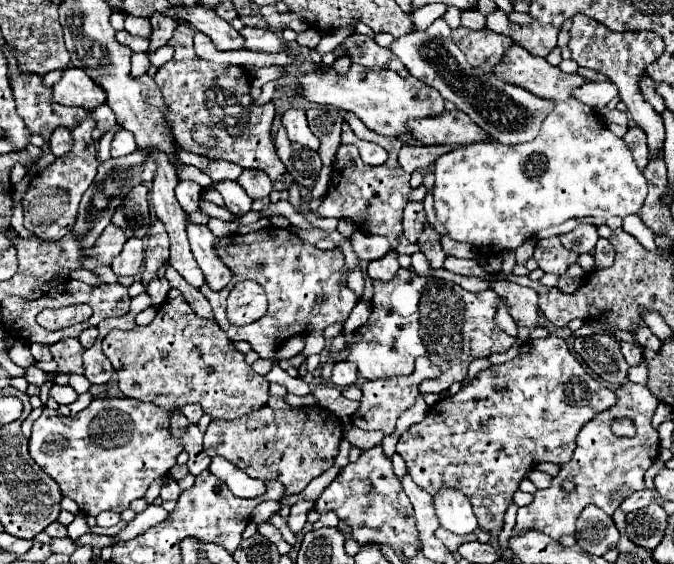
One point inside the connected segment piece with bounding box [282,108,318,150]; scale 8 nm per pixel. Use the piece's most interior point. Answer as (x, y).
(294, 120)

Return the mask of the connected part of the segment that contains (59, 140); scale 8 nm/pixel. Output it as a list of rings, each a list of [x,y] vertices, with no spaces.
[[[64,126],[56,128],[56,130],[52,132],[52,136],[50,136],[50,150],[52,150],[52,154],[58,158],[58,156],[66,154],[66,152],[70,150],[70,146],[72,146],[70,130],[66,130]]]

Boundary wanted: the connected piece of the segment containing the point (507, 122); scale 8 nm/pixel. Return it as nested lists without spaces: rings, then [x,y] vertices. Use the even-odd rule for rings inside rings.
[[[440,18],[430,28],[416,34],[396,38],[390,50],[408,68],[408,72],[428,86],[436,88],[444,100],[452,100],[462,112],[466,112],[484,132],[502,144],[522,144],[538,136],[542,120],[554,110],[554,102],[538,98],[532,92],[508,84],[494,72],[482,72],[466,62],[462,50],[452,42],[450,26]],[[502,108],[502,110],[500,110]]]

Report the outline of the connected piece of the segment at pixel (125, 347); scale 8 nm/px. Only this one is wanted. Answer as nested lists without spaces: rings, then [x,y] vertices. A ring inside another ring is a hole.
[[[178,296],[178,298],[168,298],[154,322],[150,326],[136,326],[130,332],[122,330],[112,330],[104,340],[102,340],[102,352],[104,356],[112,362],[116,374],[118,374],[118,386],[124,392],[126,398],[134,398],[140,402],[152,402],[156,406],[162,406],[166,410],[178,410],[186,404],[200,404],[202,410],[210,418],[220,418],[220,420],[234,420],[244,414],[250,414],[268,402],[268,380],[260,374],[256,374],[246,362],[244,354],[240,354],[234,344],[222,334],[220,326],[216,322],[198,318],[192,310],[190,304]]]

